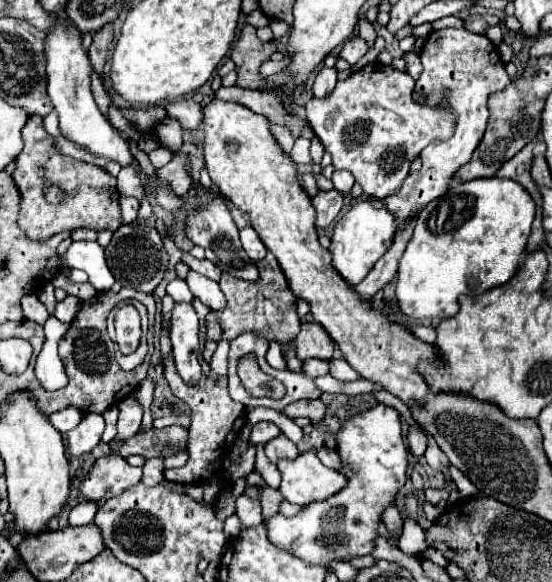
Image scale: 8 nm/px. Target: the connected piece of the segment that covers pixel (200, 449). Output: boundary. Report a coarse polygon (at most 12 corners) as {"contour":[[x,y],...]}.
{"contour":[[203,357],[203,379],[187,385],[165,359],[173,395],[191,407],[189,461],[165,471],[177,483],[219,475],[243,427],[227,377]]}

